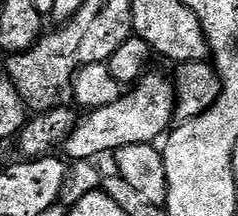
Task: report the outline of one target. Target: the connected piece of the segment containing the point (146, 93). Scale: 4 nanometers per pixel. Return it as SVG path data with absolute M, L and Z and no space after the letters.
M145 73L129 92L122 94L111 105L90 110L86 119L81 117L76 120L73 131L63 144L63 150L66 151L64 154L70 160L93 161L97 159L96 155L105 155L108 151L109 154L115 153L136 143L156 144L170 130L174 122L175 92L172 82L166 76L164 79L161 75Z

